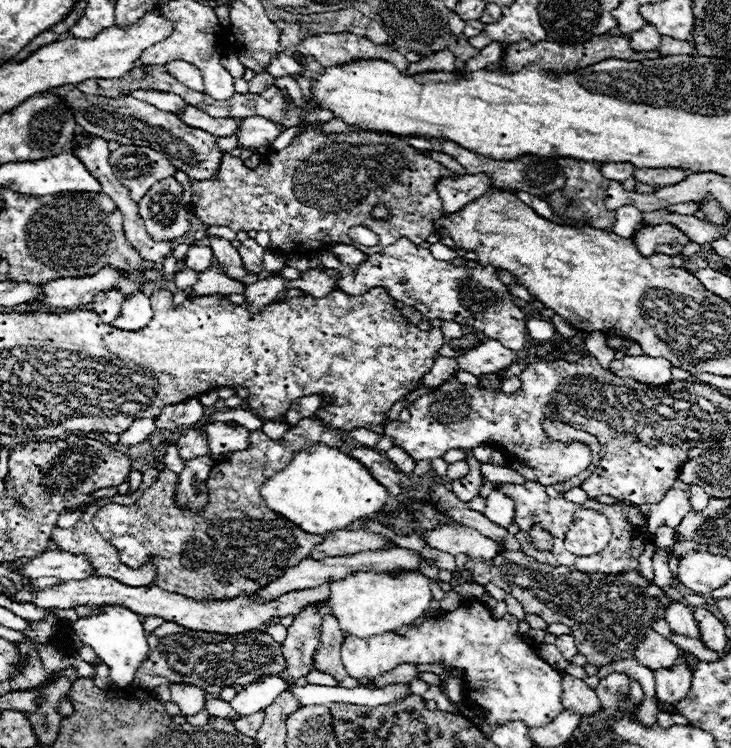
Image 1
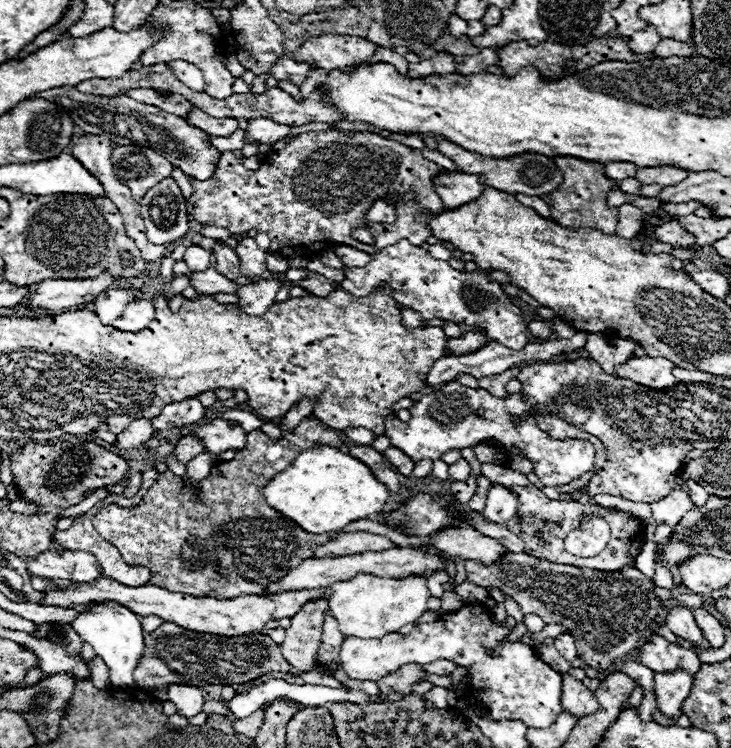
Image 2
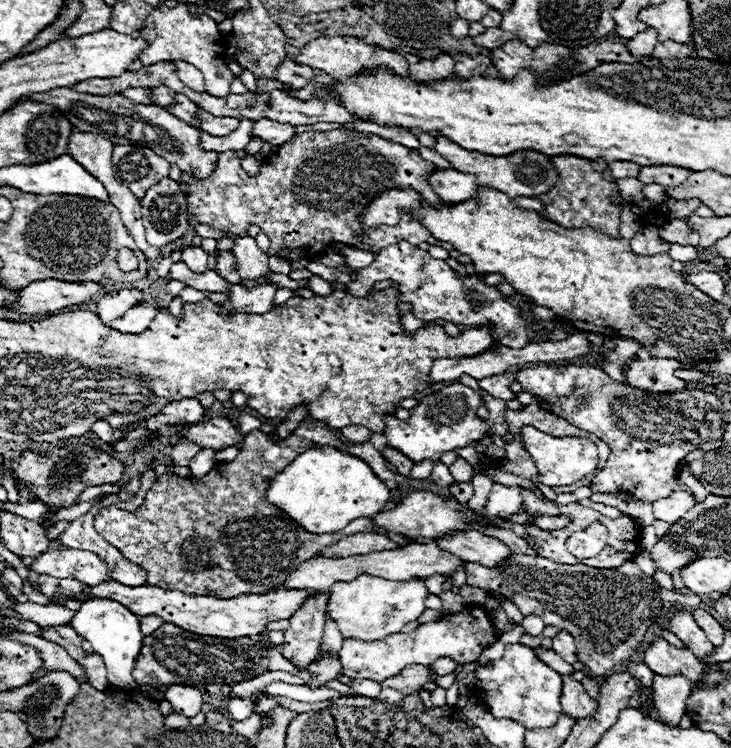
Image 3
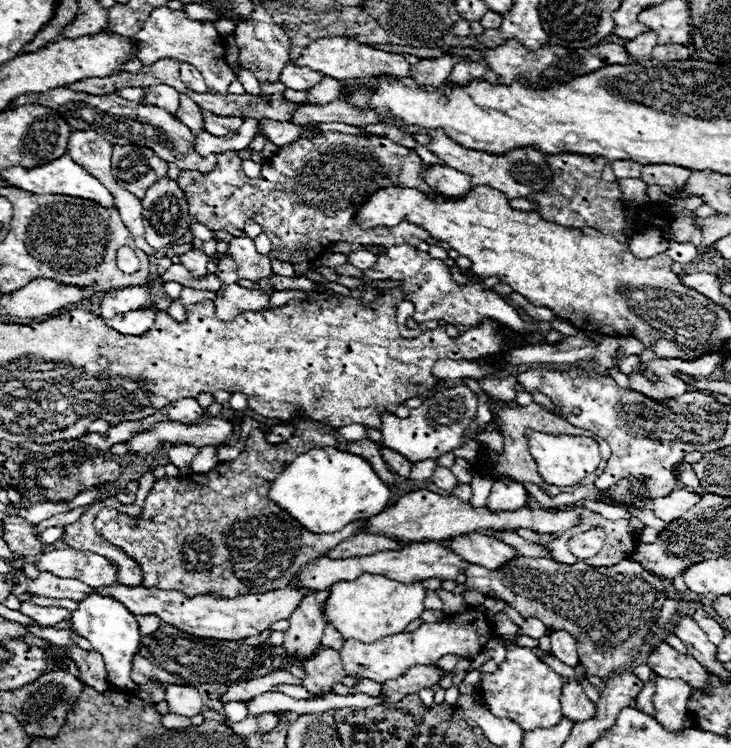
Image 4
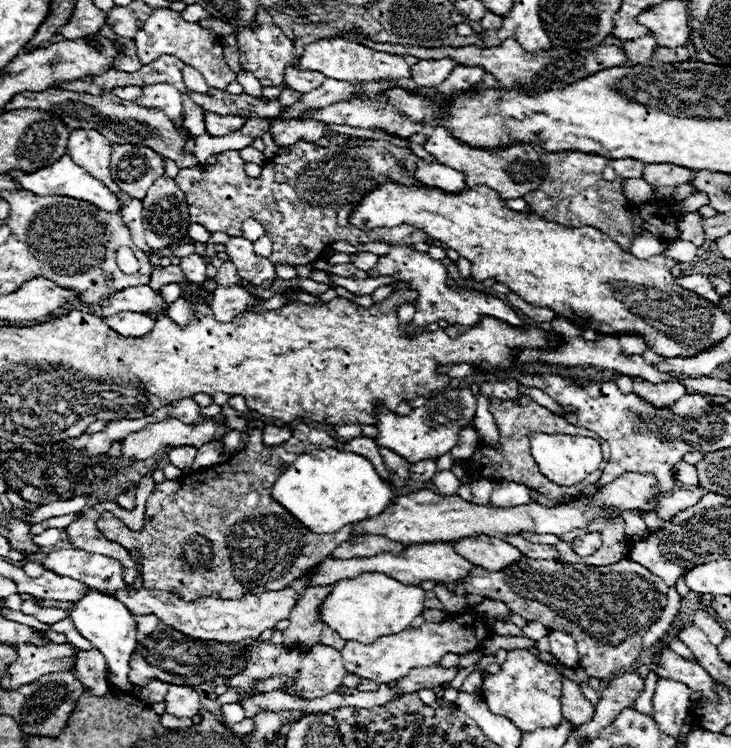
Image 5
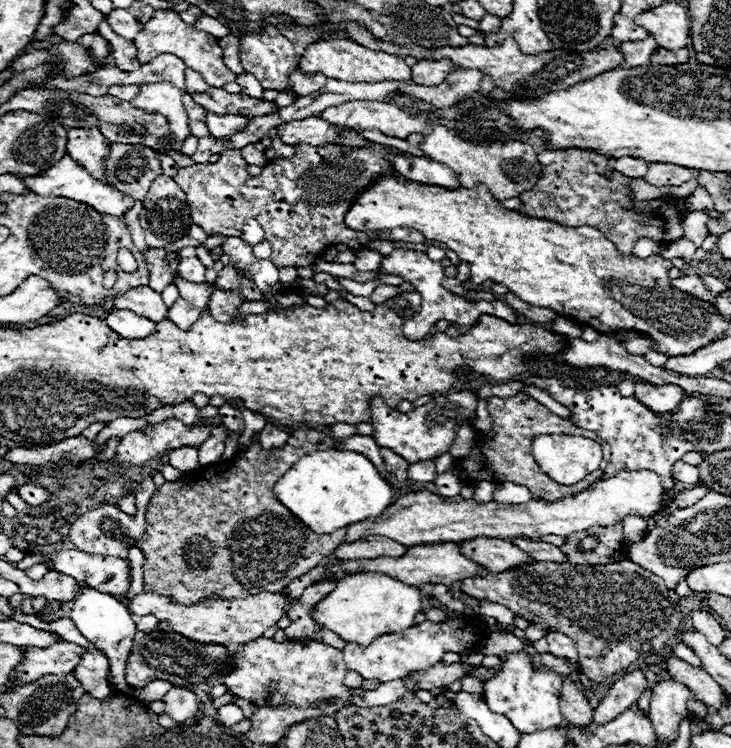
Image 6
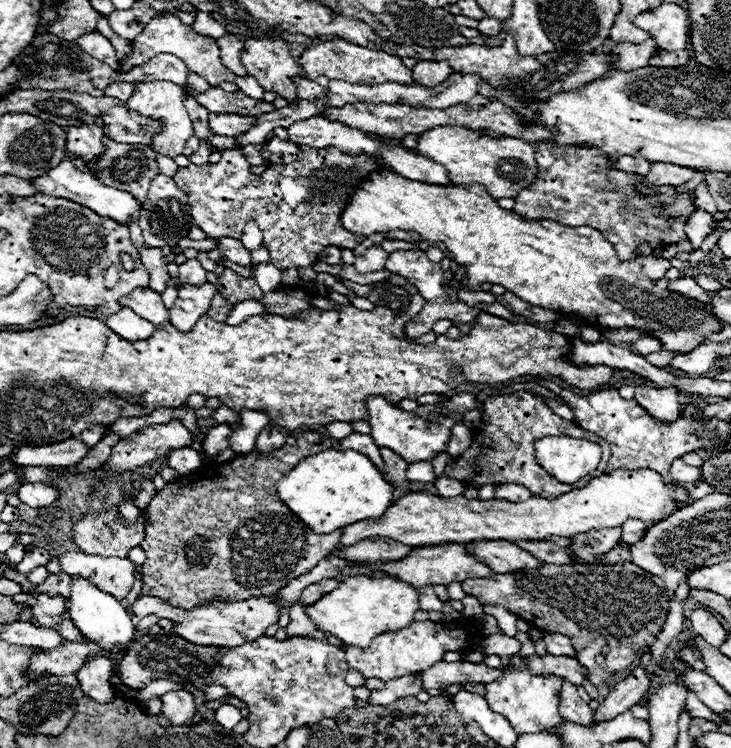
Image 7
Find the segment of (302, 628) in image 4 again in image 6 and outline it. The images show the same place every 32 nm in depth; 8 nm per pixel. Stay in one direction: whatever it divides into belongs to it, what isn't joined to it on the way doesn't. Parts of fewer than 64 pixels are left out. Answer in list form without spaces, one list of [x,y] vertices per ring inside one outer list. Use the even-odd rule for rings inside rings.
[[[312,584],[310,588],[304,590],[304,594],[296,600],[294,608],[290,608],[288,618],[290,618],[290,626],[284,630],[286,634],[286,642],[290,640],[318,640],[322,626],[318,622],[314,622],[312,618],[312,608],[334,590],[334,584]]]

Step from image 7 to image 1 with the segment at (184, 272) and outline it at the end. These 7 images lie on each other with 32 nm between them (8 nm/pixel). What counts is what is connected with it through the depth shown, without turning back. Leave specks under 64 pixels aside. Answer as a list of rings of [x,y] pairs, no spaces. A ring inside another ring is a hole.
[[[190,246],[184,262],[188,268],[192,268],[196,272],[204,272],[212,266],[212,258],[214,258],[214,254],[208,246]]]

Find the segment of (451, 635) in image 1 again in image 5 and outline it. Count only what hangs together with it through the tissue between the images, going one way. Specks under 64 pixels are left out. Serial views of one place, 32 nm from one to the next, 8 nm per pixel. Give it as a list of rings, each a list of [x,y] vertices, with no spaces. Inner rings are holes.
[[[464,612],[460,616],[448,616],[444,622],[424,622],[420,628],[404,630],[394,636],[382,636],[374,644],[360,644],[356,640],[348,640],[342,648],[342,662],[348,674],[358,674],[360,678],[374,680],[378,684],[398,680],[408,674],[412,668],[432,666],[438,664],[446,652],[464,656],[470,652],[478,652],[482,642],[490,638],[490,630],[484,624],[482,614],[478,612]],[[528,648],[508,650],[508,658],[504,664],[500,664],[500,670],[482,678],[482,698],[490,712],[512,720],[518,724],[518,728],[522,728],[522,732],[552,728],[562,722],[560,690],[562,674],[558,674],[552,666],[540,662],[534,654],[530,654]]]

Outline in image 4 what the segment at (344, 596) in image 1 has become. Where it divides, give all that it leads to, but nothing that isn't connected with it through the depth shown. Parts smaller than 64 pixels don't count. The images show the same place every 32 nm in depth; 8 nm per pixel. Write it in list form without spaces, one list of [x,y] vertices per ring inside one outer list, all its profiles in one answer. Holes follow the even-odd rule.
[[[362,574],[356,580],[350,582],[344,580],[330,586],[324,618],[332,622],[334,628],[338,628],[344,640],[354,638],[370,644],[374,640],[380,640],[382,636],[402,632],[406,624],[420,618],[420,614],[424,612],[424,598],[426,598],[426,588],[422,582],[402,584],[384,576]]]

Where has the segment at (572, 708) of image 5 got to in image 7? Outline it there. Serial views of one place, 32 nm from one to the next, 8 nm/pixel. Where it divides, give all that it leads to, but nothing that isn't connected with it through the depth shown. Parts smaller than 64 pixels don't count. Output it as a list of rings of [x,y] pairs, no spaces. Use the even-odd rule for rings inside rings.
[[[564,680],[562,684],[562,696],[560,696],[560,712],[562,718],[566,722],[574,722],[580,726],[590,726],[594,722],[594,712],[588,706],[588,702],[584,702],[576,690],[574,684],[570,684],[568,680]]]

